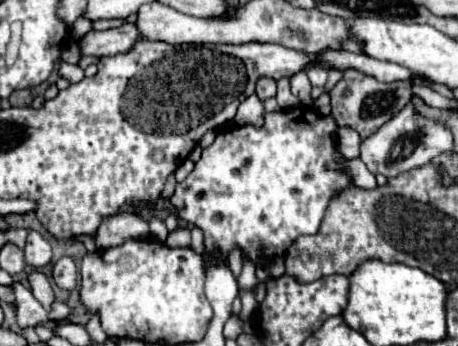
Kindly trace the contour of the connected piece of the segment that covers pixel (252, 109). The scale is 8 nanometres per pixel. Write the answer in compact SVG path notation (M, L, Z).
M251 95L251 97L247 97L247 99L239 105L233 123L235 123L235 125L245 125L245 123L261 125L261 113L265 113L265 109L263 109L259 97L257 97L257 95Z

